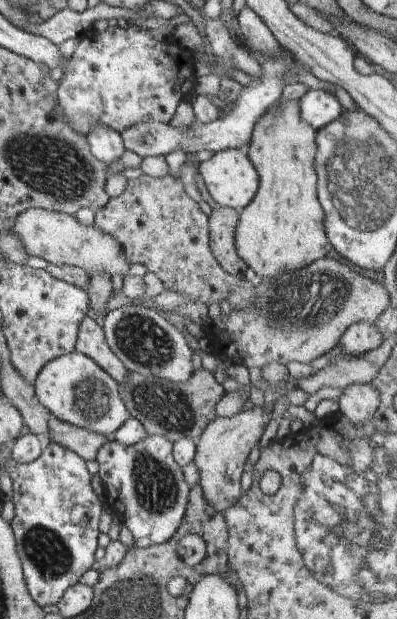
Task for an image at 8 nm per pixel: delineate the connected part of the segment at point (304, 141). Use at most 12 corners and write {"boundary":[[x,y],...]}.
{"boundary":[[296,100],[266,112],[246,152],[259,189],[235,247],[257,279],[332,250],[316,133]]}

